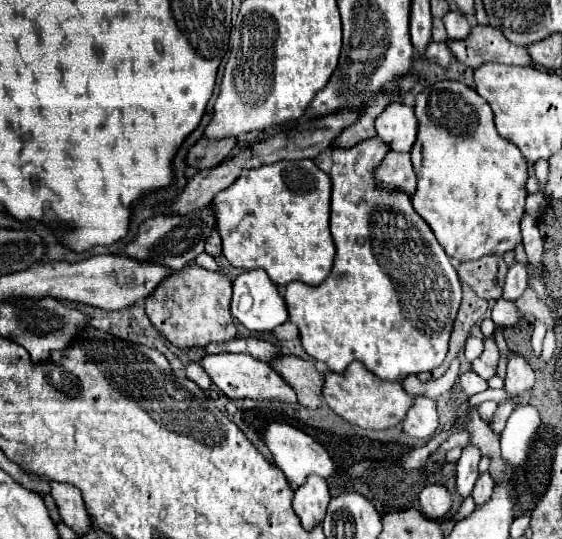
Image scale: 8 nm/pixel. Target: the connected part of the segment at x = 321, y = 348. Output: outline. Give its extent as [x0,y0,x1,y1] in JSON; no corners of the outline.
[285,137,461,381]

